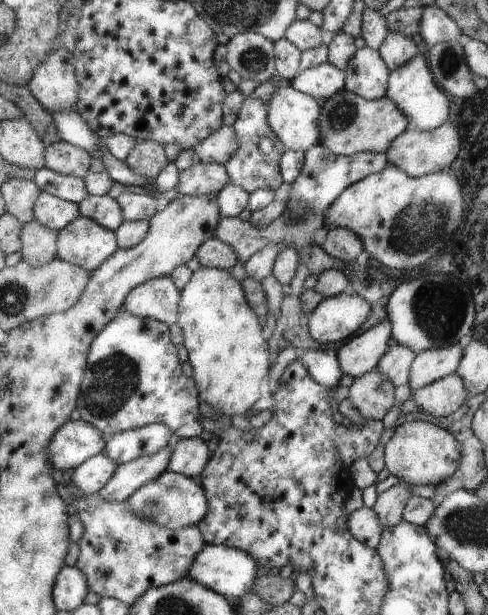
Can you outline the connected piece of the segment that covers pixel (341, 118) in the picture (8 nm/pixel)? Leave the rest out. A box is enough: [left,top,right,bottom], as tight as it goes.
[318,90,410,156]

